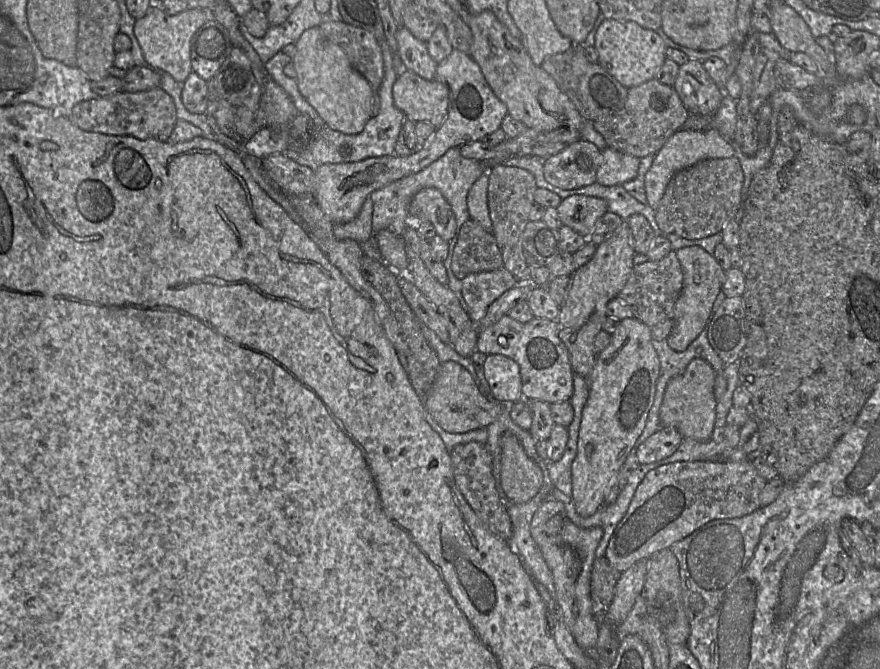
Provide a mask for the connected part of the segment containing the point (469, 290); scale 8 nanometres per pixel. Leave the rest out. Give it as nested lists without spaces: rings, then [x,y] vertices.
[[[504,267],[494,271],[469,274],[461,280],[461,294],[472,322],[480,322],[488,307],[517,284]]]

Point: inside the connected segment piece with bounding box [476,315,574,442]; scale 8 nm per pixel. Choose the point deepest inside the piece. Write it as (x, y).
(547, 377)

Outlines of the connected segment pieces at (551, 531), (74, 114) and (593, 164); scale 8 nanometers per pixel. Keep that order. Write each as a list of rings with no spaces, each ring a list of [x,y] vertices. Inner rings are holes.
[[[547,499],[540,504],[532,517],[530,534],[551,572],[555,599],[566,626],[580,648],[593,651],[597,644],[599,622],[592,615],[590,580],[603,529],[577,526],[567,517],[564,503]]]
[[[160,87],[135,93],[120,91],[111,96],[82,101],[73,107],[68,118],[87,132],[161,142],[167,142],[178,120],[172,97]]]
[[[580,139],[564,150],[544,160],[545,180],[562,190],[592,185],[601,164],[601,151],[592,143]]]

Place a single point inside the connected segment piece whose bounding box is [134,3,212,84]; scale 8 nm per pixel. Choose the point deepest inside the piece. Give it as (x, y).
(164, 39)

